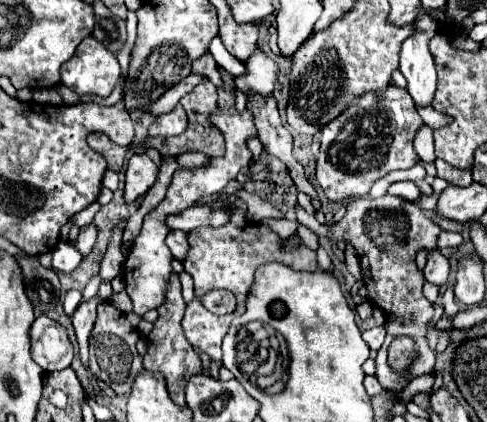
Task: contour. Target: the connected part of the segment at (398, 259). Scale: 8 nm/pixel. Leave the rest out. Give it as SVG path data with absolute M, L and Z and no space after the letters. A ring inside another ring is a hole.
M397 196L351 200L347 204L347 214L333 228L321 226L317 222L317 218L309 216L299 204L295 206L295 212L297 212L297 220L301 224L309 226L317 236L345 240L345 232L347 232L351 244L355 246L359 260L365 264L365 258L367 258L369 266L361 266L361 272L363 272L363 282L369 290L369 298L375 306L379 306L389 316L387 318L387 338L375 358L375 362L377 362L375 376L385 390L401 394L403 388L413 378L429 374L435 366L435 352L427 346L427 340L425 340L425 332L427 332L425 328L433 316L433 306L421 292L425 278L423 278L423 272L417 270L417 266L413 262L415 262L415 254L419 250L437 248L437 236L439 236L441 228L437 224L433 224L415 202L409 202L409 200L403 200ZM397 336L409 336L409 338L413 338L413 342L417 346L417 356L413 358L411 368L409 368L411 378L399 378L397 372L387 362L387 348Z

